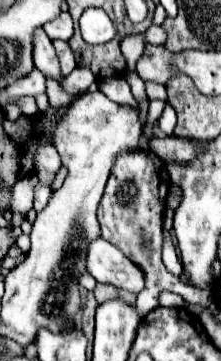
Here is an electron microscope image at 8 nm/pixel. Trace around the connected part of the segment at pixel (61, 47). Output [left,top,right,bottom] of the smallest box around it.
[53,40,77,74]

